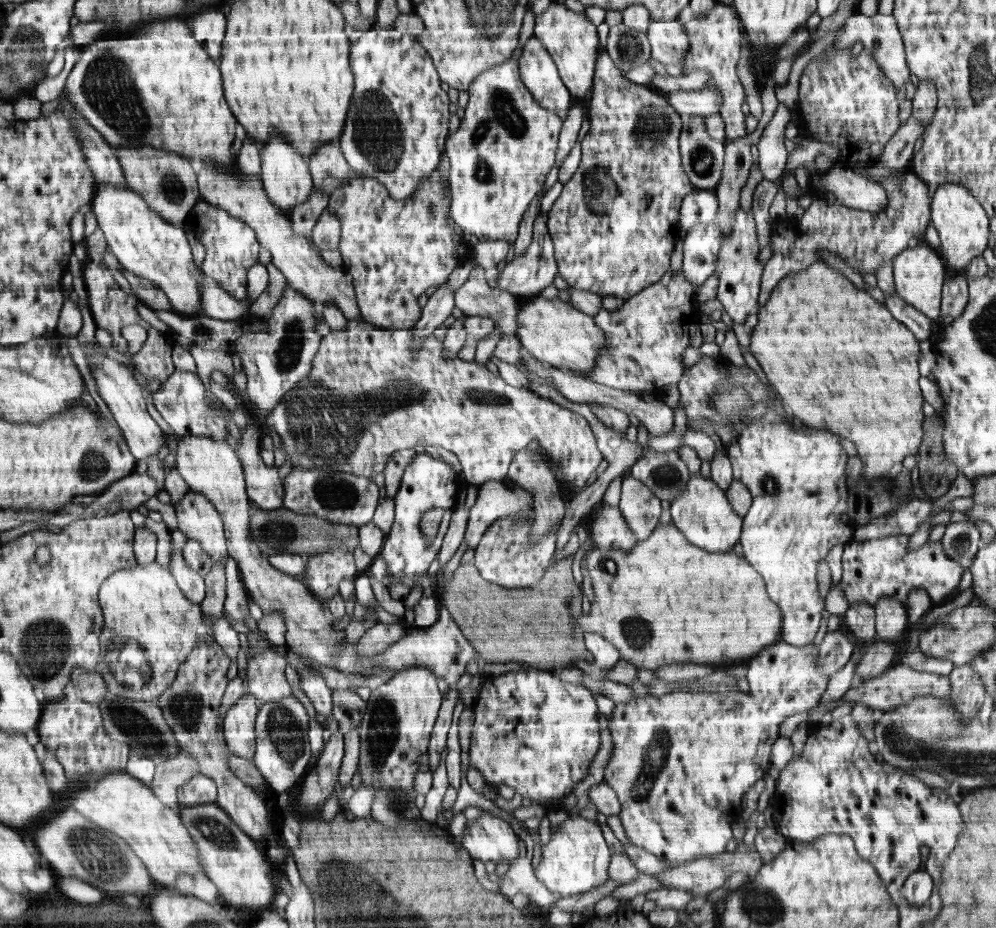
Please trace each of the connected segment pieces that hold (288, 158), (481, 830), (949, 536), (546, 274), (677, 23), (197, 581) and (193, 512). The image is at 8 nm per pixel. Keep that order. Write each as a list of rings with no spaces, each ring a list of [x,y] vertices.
[[[275,137],[261,148],[262,171],[260,180],[270,202],[278,206],[284,214],[291,214],[296,206],[304,204],[313,190],[313,176],[306,158],[283,139]]]
[[[489,813],[468,820],[462,845],[475,859],[482,862],[508,862],[510,865],[520,854],[518,835],[510,824]]]
[[[957,516],[946,525],[941,538],[946,554],[958,561],[964,570],[970,568],[980,547],[980,530],[974,520],[957,519]]]
[[[556,181],[555,184],[546,192],[543,206],[540,209],[536,220],[533,222],[533,238],[530,246],[526,248],[524,256],[514,257],[512,261],[505,263],[498,270],[496,275],[496,286],[508,292],[516,293],[523,298],[530,295],[540,295],[544,288],[552,286],[554,279],[558,275],[558,263],[554,257],[554,247],[547,226],[547,210],[552,206],[553,201],[560,196],[563,183]]]
[[[680,19],[650,22],[646,32],[651,58],[664,66],[684,66],[686,54],[690,52],[690,37]]]
[[[171,546],[170,570],[181,590],[189,597],[189,599],[201,605],[206,594],[205,578],[192,570],[186,560],[183,558],[182,550]]]
[[[190,490],[178,504],[172,504],[178,520],[178,530],[190,540],[202,544],[213,564],[228,562],[228,548],[221,513],[206,496]]]

